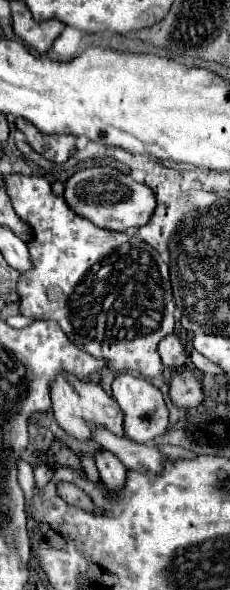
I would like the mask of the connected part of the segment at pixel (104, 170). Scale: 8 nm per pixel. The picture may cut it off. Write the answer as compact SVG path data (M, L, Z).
M96 166L70 176L66 180L64 200L78 216L92 220L92 224L106 230L130 230L144 226L156 206L154 192L148 186L134 182L128 174L122 174L110 166Z

